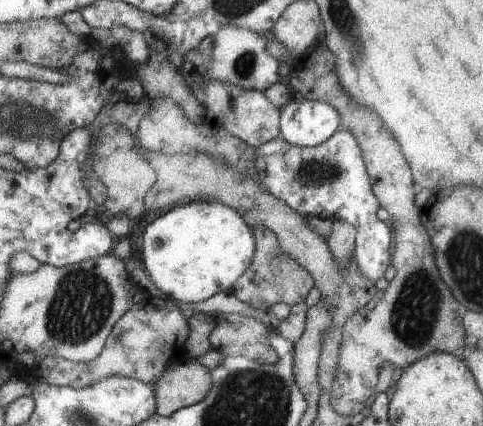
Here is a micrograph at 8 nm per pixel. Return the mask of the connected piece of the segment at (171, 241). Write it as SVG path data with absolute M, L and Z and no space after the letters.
M194 201L173 208L152 220L142 234L142 264L151 282L176 302L200 302L222 291L229 291L234 282L251 264L254 254L254 237L251 227L240 212L218 201Z

